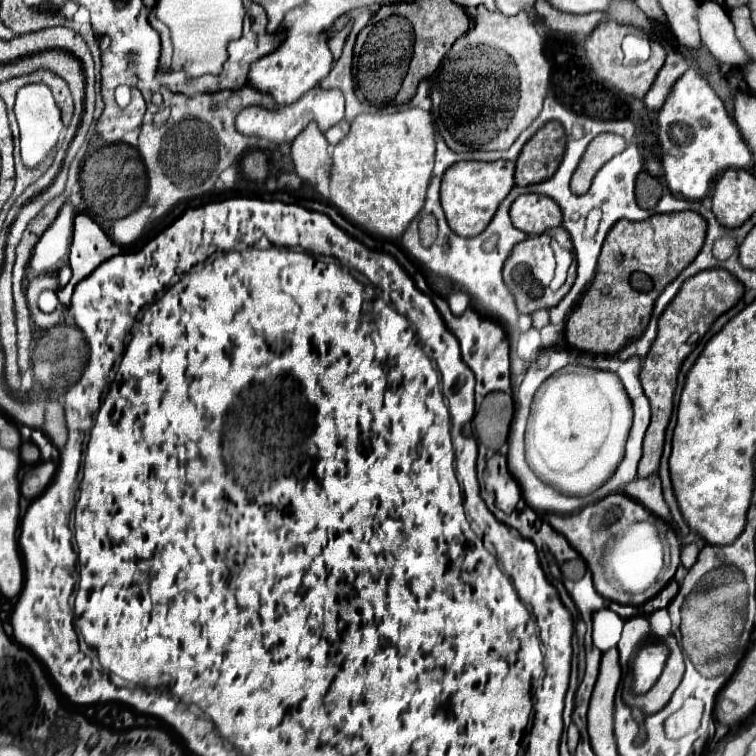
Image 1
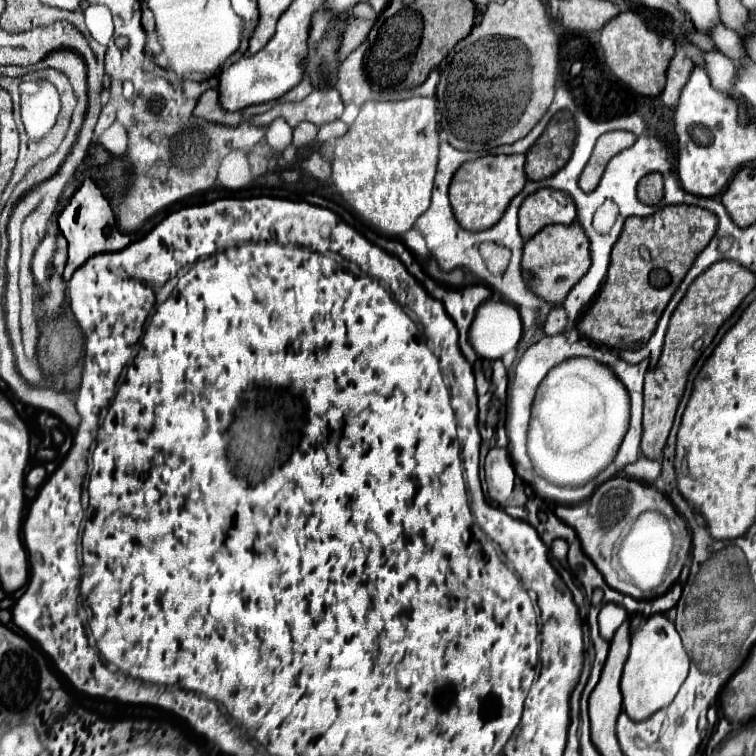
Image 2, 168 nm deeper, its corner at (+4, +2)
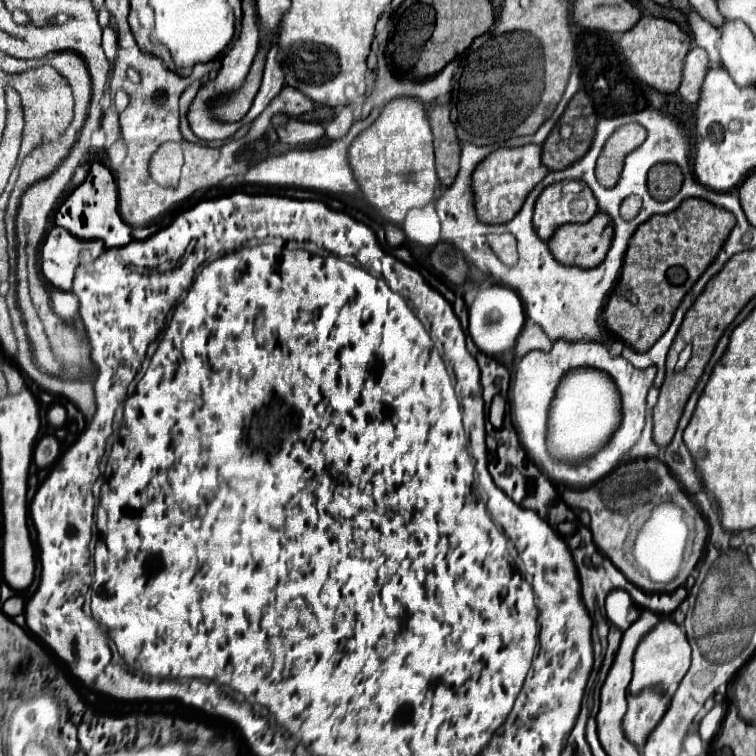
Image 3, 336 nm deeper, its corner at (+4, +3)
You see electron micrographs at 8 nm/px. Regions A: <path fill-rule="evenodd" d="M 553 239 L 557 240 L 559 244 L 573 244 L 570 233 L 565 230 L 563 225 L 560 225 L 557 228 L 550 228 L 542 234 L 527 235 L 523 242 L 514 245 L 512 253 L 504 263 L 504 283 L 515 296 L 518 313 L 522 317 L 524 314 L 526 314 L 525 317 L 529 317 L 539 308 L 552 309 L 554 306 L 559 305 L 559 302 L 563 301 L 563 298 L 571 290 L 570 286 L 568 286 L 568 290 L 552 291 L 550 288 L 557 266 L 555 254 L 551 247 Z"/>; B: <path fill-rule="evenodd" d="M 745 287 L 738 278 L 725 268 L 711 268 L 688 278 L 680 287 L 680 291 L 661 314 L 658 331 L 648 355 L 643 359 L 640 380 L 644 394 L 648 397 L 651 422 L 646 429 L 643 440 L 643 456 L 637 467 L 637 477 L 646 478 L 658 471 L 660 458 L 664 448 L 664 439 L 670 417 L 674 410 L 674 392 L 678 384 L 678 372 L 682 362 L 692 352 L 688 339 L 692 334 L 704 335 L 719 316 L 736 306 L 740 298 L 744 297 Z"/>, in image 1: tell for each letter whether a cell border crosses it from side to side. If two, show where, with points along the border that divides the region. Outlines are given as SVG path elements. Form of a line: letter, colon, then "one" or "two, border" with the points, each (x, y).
A: one
B: one

